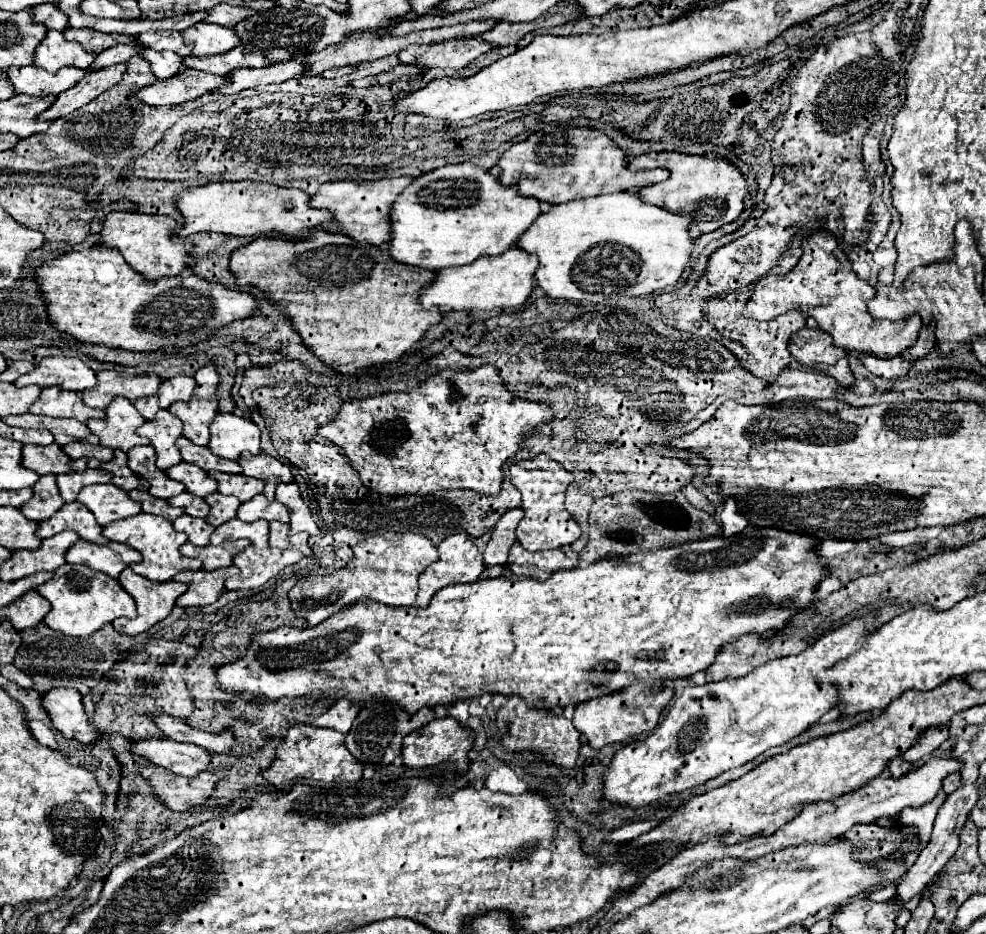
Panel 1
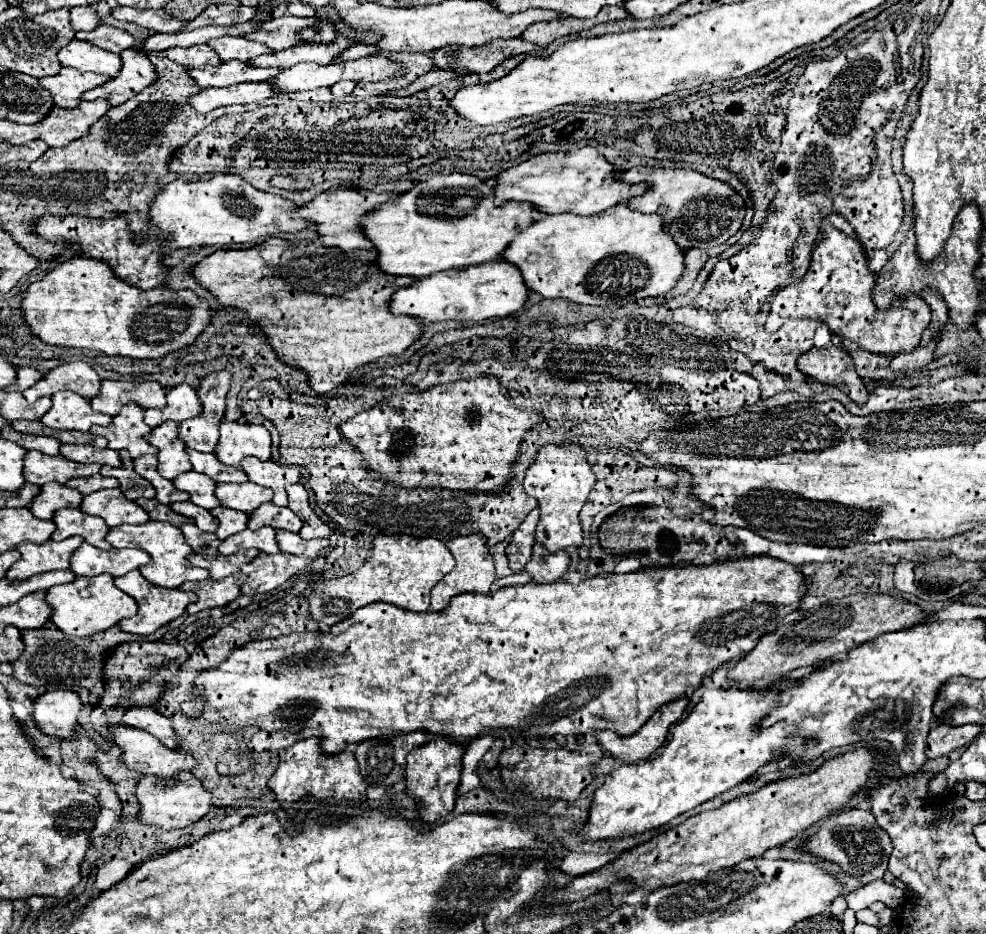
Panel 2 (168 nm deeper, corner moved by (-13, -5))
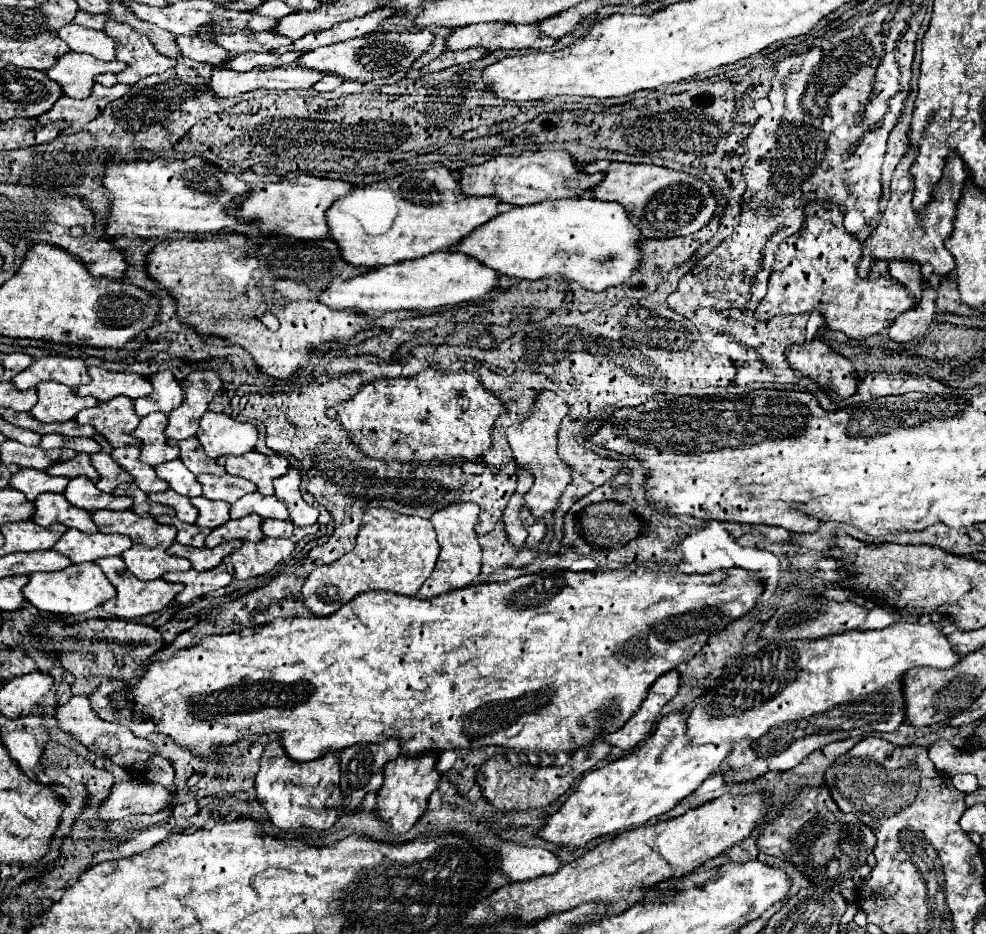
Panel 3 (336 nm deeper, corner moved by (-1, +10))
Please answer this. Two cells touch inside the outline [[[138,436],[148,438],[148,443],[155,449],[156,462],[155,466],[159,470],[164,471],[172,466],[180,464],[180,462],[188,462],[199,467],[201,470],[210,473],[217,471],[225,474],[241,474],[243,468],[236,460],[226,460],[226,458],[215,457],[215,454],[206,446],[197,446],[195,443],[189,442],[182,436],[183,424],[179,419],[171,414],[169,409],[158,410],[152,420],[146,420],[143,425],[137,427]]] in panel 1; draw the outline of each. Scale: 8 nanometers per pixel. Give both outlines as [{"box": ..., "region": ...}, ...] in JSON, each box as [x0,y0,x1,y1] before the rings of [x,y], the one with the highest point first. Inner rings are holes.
[{"box":[136,409,183,470],"region":[[[169,409],[158,410],[152,420],[146,420],[136,431],[138,436],[148,438],[149,445],[155,449],[155,466],[159,470],[167,470],[182,462],[175,442],[182,435],[183,424]]]},{"box":[175,435,243,474],"region":[[[181,435],[175,442],[181,453],[182,462],[188,462],[199,467],[201,470],[210,473],[217,471],[225,474],[241,474],[243,468],[236,460],[226,460],[226,458],[215,457],[215,454],[206,446],[197,446],[189,442]]]}]

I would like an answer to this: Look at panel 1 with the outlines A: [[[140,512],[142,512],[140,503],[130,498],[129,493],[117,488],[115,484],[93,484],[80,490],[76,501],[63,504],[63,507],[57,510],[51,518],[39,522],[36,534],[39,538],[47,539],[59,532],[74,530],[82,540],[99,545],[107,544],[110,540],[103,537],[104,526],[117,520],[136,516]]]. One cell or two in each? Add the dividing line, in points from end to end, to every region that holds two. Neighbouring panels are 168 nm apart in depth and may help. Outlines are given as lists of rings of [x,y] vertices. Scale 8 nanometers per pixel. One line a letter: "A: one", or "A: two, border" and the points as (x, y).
A: two, border (76, 501), (80, 501), (94, 515), (94, 518), (102, 527)

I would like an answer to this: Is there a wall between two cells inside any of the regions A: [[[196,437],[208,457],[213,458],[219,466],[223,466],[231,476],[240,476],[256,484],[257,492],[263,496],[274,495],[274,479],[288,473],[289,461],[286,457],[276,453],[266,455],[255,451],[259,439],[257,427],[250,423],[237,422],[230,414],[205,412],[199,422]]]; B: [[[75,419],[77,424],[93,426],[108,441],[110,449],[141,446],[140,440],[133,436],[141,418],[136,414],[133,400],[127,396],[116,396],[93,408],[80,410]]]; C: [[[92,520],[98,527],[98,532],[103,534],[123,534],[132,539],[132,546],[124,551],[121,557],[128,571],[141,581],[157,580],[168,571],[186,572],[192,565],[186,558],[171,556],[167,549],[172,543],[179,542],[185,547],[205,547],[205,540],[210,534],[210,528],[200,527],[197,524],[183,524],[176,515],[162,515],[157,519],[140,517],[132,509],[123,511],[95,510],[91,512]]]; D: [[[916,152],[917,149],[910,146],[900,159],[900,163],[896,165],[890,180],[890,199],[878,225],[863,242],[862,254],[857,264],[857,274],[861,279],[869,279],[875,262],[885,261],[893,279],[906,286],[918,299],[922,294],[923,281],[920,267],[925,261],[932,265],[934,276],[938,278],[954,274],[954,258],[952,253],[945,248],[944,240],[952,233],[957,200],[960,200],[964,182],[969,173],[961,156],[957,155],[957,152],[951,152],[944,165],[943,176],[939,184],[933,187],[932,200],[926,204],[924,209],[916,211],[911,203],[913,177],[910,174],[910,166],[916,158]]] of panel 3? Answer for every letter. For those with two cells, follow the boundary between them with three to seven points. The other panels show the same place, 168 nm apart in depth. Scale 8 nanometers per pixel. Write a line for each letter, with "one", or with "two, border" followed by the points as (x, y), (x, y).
A: two, border (254, 450), (252, 449), (241, 455), (222, 455), (215, 460)
B: one
C: two, border (157, 519), (158, 522), (172, 525), (176, 529), (175, 541)
D: two, border (886, 262), (892, 258), (905, 258), (914, 259), (921, 264)

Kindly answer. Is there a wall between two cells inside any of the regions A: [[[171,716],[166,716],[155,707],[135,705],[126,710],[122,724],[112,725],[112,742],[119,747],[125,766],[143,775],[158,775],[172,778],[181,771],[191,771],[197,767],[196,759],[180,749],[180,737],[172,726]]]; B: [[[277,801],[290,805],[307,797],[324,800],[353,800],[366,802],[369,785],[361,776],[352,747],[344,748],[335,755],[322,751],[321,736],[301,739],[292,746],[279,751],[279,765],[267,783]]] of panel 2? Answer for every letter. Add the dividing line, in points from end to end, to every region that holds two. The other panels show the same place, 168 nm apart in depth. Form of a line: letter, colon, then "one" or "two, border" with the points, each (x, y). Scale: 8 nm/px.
A: two, border (122, 724), (146, 730), (169, 748), (179, 749)
B: one

